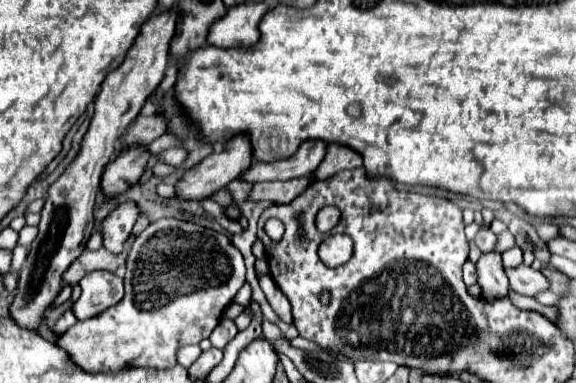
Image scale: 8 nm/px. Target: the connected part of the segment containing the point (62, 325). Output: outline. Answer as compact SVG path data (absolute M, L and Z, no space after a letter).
M69 309L61 315L61 319L51 327L51 331L53 333L57 333L57 335L61 335L61 333L65 333L71 325L75 325L77 323L77 319L75 319L75 315L73 313L69 313Z

